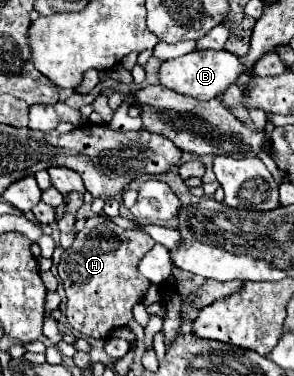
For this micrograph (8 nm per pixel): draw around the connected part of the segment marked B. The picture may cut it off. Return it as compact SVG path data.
M207 49L207 51L193 51L183 57L163 61L163 65L159 67L159 81L163 87L173 89L181 95L209 101L213 97L219 97L243 71L245 71L243 63L233 53L229 53L225 49L223 51Z

